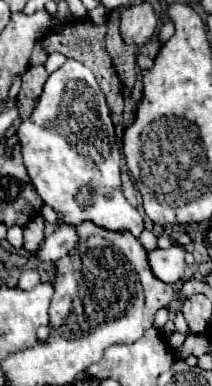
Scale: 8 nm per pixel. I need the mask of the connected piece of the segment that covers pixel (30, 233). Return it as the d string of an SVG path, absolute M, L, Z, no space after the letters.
M35 217L33 221L29 221L25 227L23 227L23 233L25 233L25 251L29 253L37 253L39 245L43 243L43 229L45 229L45 221L41 217Z

